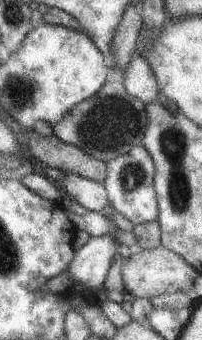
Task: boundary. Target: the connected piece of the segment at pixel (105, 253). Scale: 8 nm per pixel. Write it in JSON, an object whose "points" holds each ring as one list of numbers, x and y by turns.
{"points":[[109,235,91,236,89,241,74,253,74,258,66,269,74,281,73,286,81,283,89,291,101,288,117,252,117,243,113,243]]}

